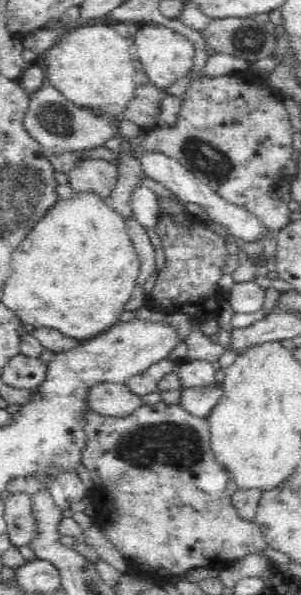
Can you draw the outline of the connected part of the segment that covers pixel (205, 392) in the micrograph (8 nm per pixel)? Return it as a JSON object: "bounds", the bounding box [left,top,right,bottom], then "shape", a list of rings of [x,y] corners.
{"bounds":[182,382,222,419],"shape":[[[214,382],[204,387],[192,387],[182,389],[182,403],[191,415],[207,419],[210,411],[214,409],[222,397],[220,383]]]}

